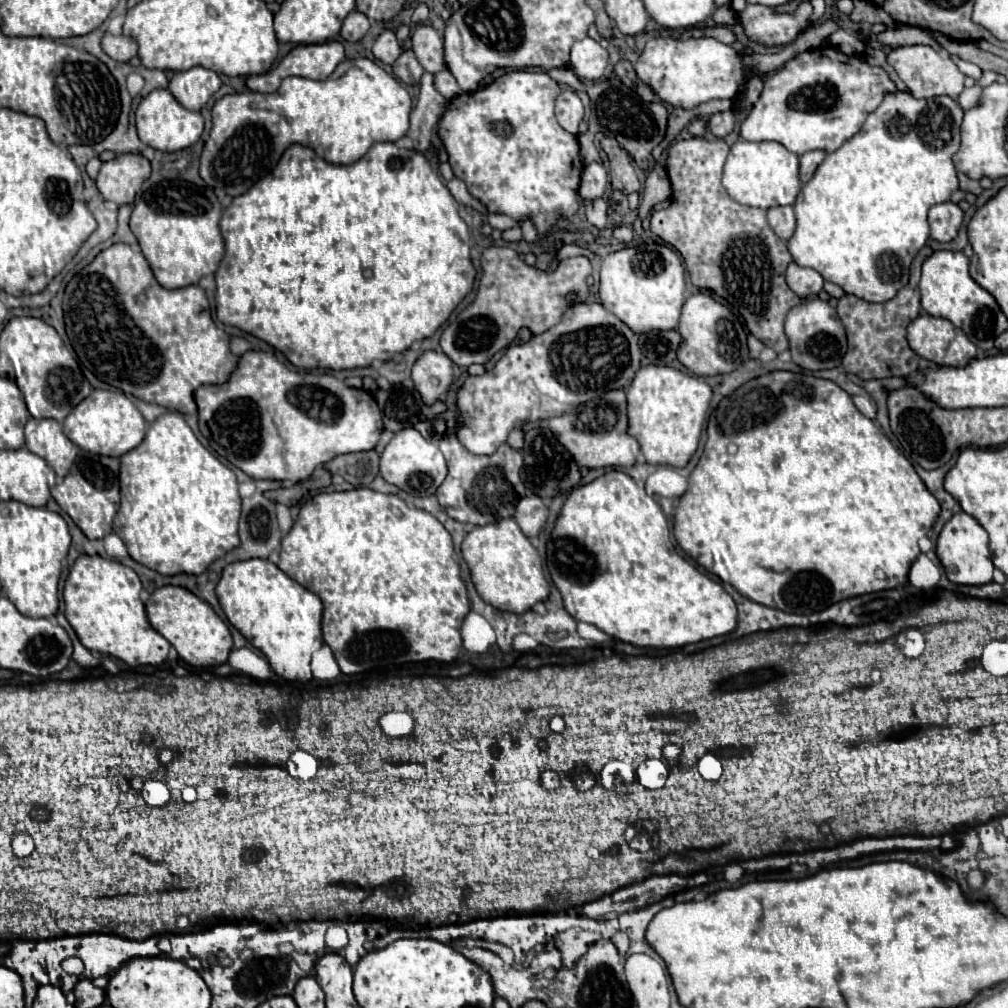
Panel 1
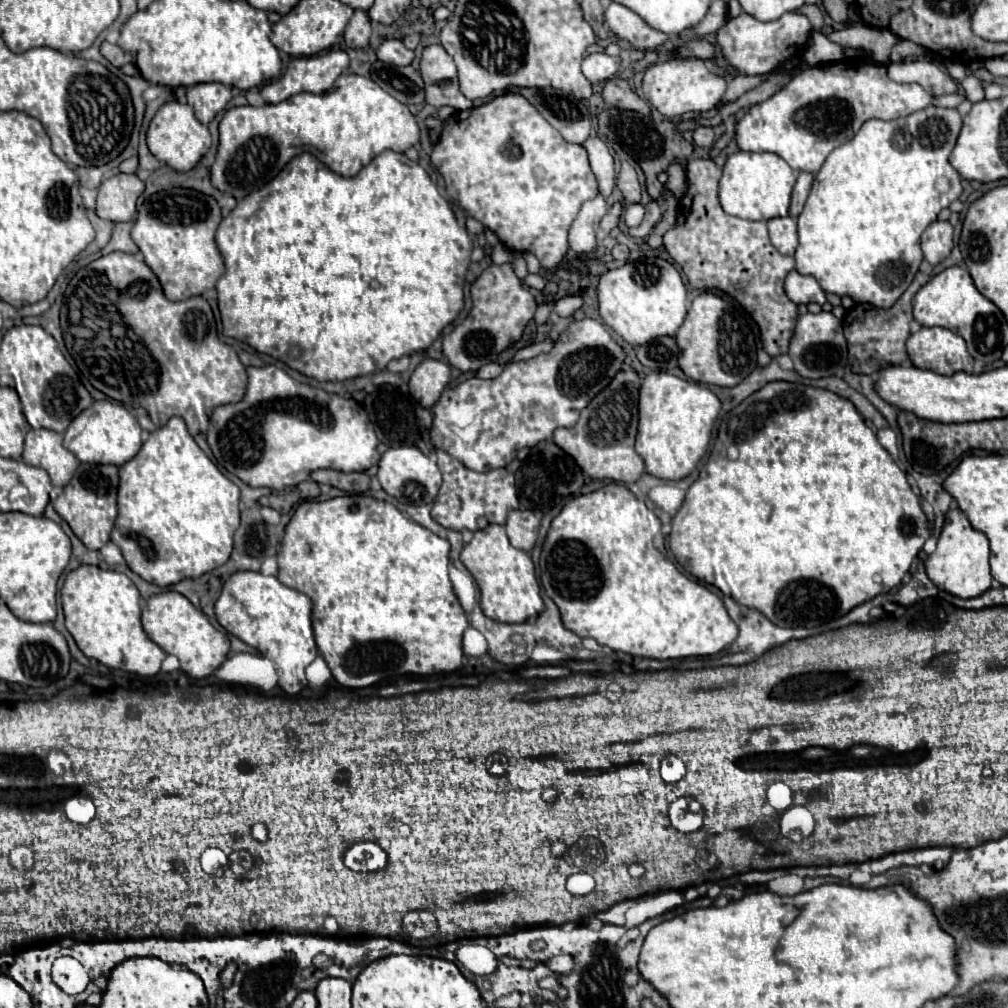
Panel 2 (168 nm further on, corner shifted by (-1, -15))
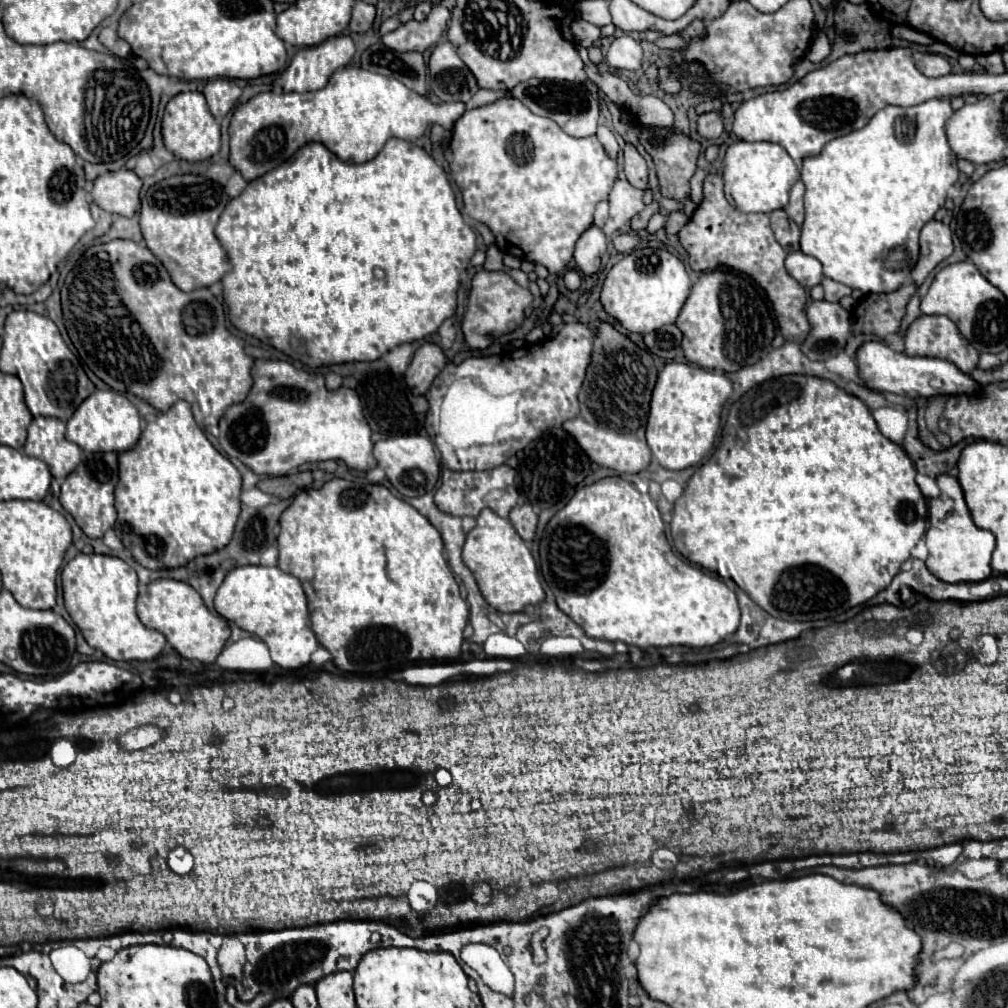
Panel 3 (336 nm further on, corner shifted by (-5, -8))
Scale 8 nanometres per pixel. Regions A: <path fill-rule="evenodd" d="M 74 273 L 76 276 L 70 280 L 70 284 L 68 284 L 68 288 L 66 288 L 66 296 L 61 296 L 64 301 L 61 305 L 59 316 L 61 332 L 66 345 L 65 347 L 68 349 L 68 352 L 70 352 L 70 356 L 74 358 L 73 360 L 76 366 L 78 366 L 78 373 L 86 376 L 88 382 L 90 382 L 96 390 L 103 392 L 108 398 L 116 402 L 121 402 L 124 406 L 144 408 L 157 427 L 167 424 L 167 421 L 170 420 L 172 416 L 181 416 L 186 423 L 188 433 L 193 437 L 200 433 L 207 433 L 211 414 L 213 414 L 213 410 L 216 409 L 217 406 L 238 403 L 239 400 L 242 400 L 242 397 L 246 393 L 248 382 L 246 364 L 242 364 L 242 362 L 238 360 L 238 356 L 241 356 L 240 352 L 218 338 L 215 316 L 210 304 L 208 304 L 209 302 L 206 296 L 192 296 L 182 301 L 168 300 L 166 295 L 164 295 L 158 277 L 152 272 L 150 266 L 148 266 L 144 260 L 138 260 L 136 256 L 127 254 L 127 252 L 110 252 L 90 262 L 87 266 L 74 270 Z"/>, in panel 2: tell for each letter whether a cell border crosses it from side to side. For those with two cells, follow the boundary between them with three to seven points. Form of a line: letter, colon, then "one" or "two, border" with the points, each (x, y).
A: one

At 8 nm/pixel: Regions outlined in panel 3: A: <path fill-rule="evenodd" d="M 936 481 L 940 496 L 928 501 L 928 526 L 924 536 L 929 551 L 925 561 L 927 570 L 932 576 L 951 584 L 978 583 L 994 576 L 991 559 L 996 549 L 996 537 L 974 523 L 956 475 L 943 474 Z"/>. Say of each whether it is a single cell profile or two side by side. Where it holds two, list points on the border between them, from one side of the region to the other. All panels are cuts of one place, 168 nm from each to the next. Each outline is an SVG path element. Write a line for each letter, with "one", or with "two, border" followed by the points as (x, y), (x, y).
A: one

